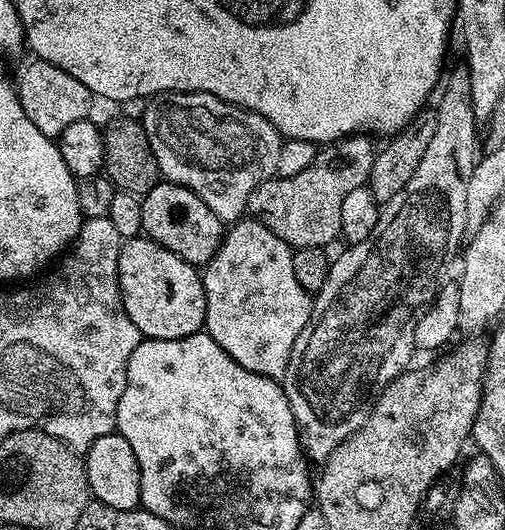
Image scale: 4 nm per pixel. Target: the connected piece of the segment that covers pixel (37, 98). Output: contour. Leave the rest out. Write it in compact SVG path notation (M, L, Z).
M30 58L27 64L18 68L16 91L20 106L24 106L24 114L28 114L28 122L40 130L40 134L57 138L71 122L87 119L90 113L92 94L80 78L72 78L60 66L52 66L52 62L44 62L37 58Z

